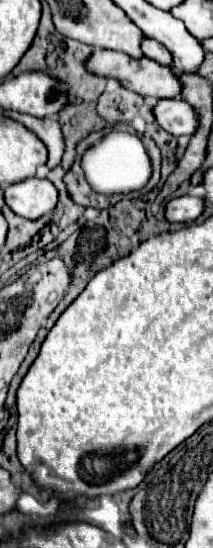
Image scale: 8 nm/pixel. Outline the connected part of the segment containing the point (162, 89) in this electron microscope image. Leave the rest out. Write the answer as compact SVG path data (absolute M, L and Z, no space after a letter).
M97 50L89 58L89 70L95 74L101 74L105 78L117 78L127 90L133 90L141 96L153 96L153 98L179 98L181 96L181 80L173 74L169 66L161 66L155 60L149 58L131 58L123 52L113 52L113 50Z

